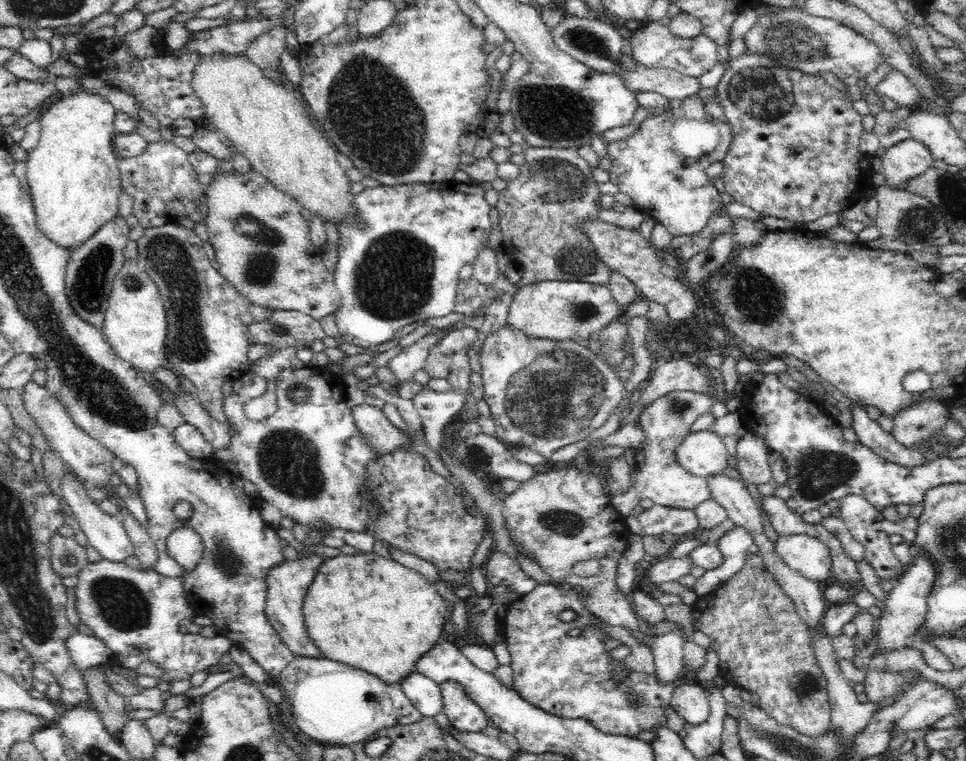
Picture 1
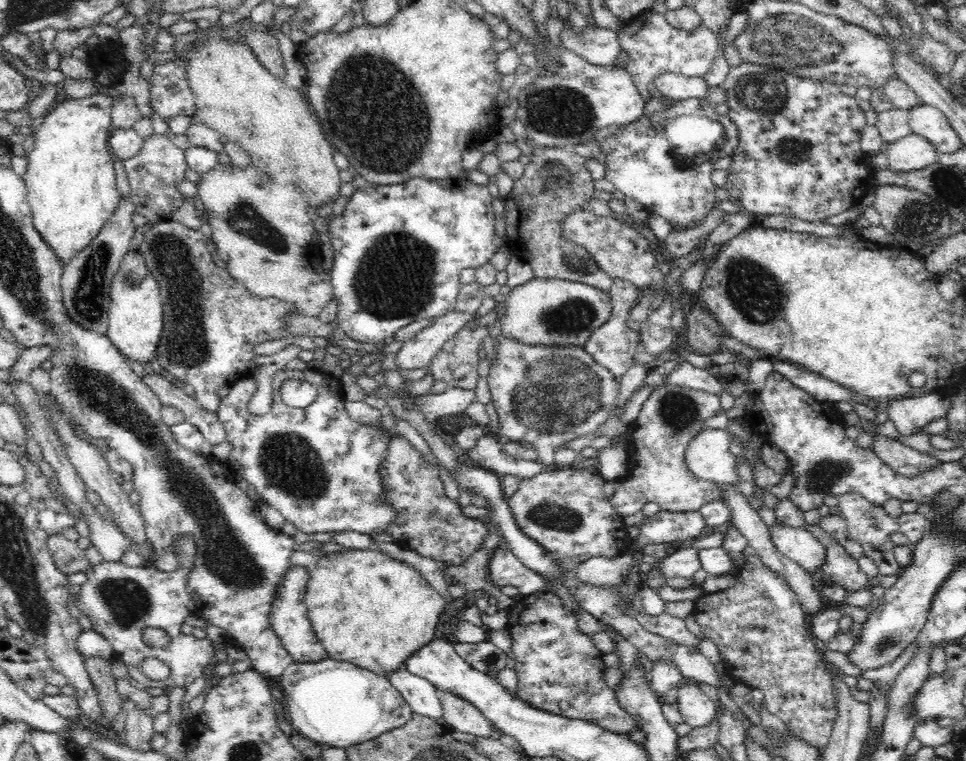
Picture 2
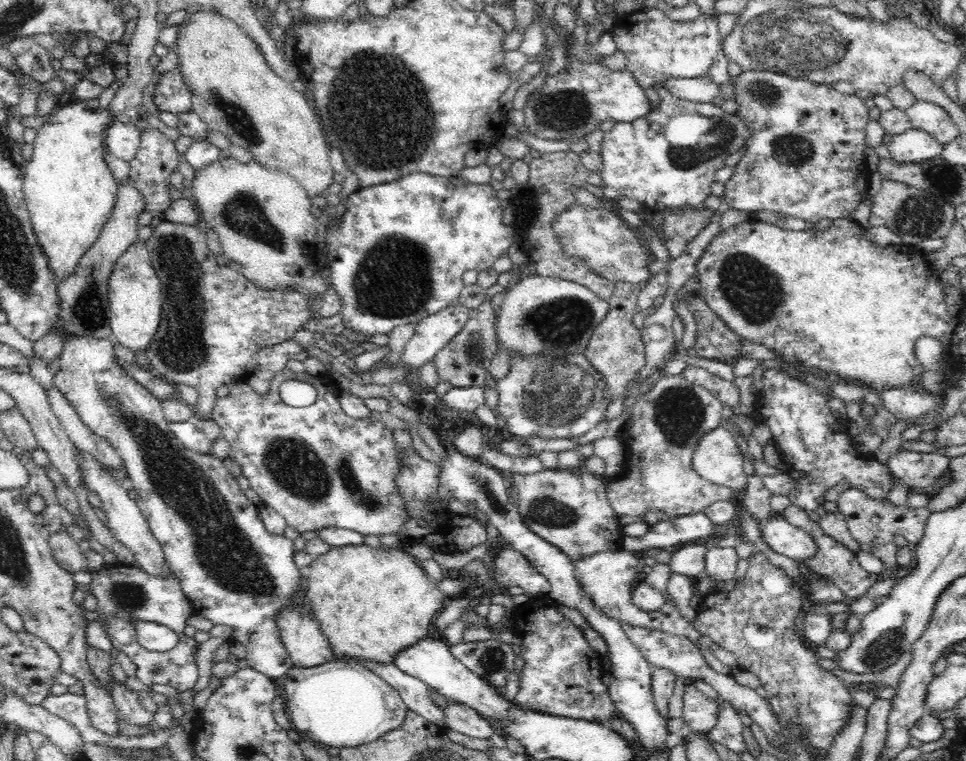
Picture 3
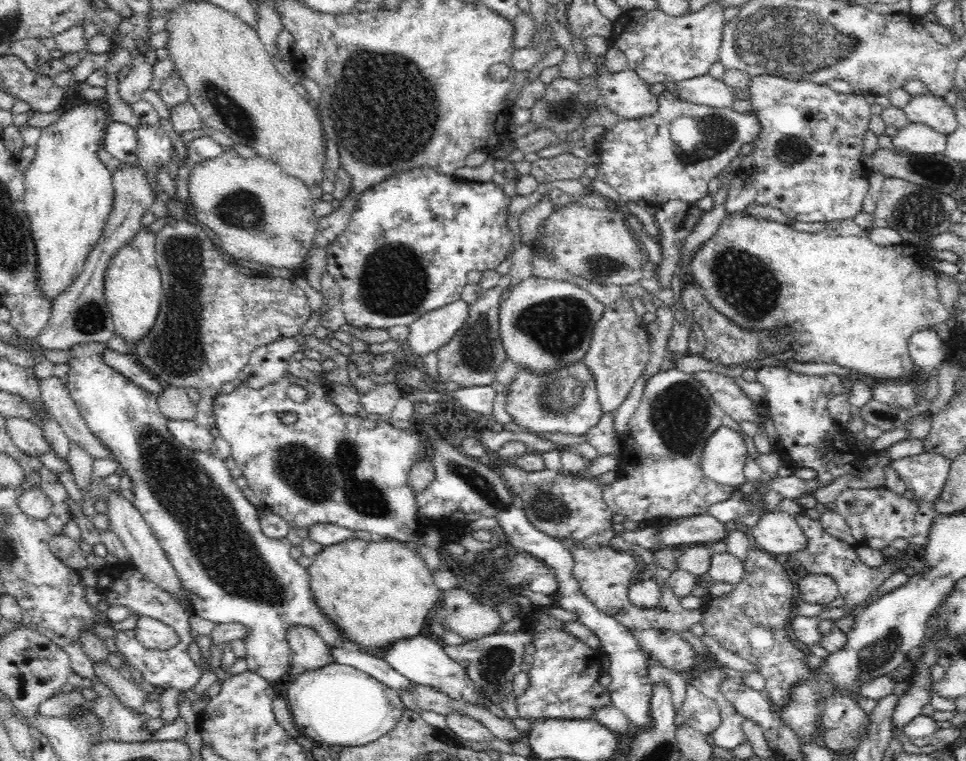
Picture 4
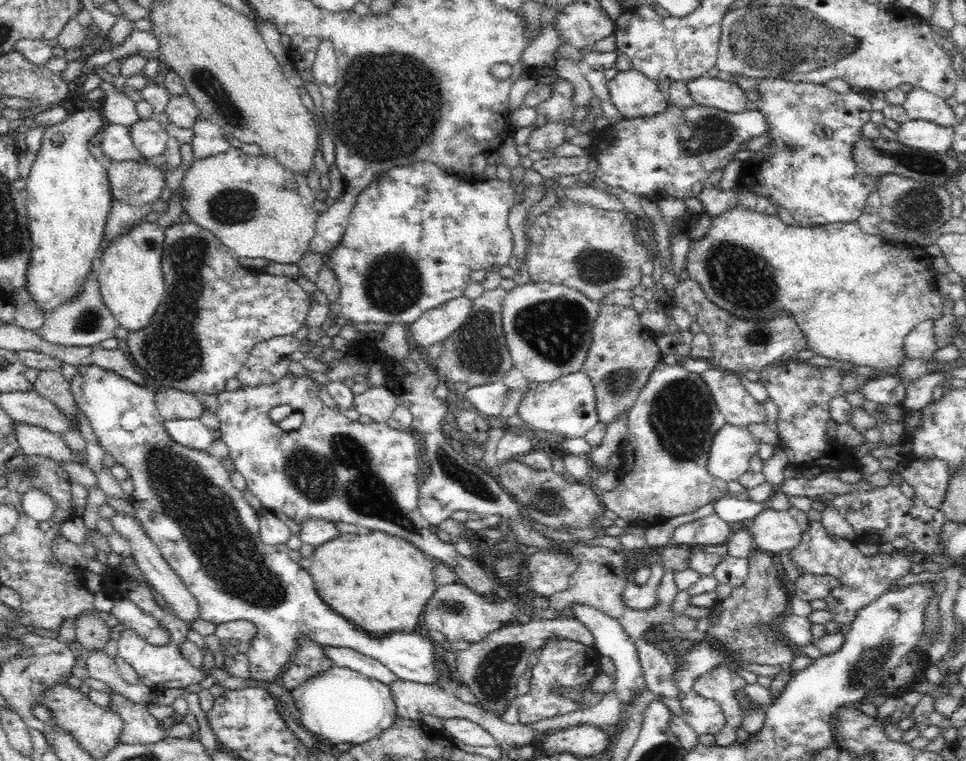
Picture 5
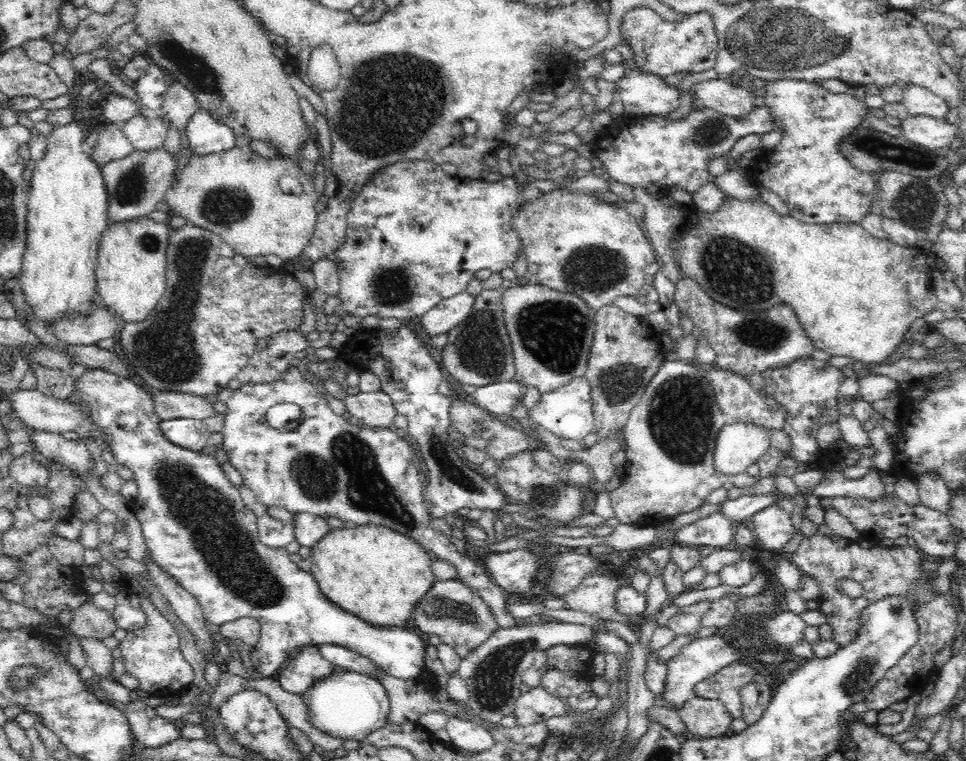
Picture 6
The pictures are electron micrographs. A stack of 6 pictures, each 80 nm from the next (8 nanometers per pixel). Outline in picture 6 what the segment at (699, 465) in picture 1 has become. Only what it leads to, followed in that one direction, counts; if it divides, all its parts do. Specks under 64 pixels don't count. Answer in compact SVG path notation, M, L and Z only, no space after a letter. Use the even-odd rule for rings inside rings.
M752 423L724 425L716 438L714 469L723 475L740 474L771 447L770 429Z

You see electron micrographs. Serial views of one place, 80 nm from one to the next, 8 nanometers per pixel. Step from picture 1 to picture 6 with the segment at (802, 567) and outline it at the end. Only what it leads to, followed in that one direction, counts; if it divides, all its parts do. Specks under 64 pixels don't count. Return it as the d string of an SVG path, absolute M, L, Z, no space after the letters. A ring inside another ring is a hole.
M777 504L760 510L749 519L749 522L757 542L775 554L782 552L782 548L794 534L791 514L782 510Z

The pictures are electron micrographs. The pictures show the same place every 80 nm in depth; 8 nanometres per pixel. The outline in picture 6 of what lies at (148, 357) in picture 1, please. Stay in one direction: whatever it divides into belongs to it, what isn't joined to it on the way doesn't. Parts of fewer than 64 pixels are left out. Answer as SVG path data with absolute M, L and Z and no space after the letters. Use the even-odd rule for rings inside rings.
M148 215L138 217L120 224L109 224L100 236L97 268L95 278L97 293L100 301L112 312L120 315L124 322L140 322L144 320L160 302L164 295L167 281L165 280L167 266L167 249L169 246L171 230L168 224L154 222Z

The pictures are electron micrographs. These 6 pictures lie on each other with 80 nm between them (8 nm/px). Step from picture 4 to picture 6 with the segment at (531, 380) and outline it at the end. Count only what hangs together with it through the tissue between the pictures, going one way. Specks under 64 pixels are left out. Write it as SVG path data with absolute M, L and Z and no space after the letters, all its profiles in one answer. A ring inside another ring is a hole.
M585 377L574 378L556 390L542 392L533 409L528 410L528 415L532 422L550 430L562 440L569 438L570 440L582 441L595 428L591 386L588 385L588 380Z

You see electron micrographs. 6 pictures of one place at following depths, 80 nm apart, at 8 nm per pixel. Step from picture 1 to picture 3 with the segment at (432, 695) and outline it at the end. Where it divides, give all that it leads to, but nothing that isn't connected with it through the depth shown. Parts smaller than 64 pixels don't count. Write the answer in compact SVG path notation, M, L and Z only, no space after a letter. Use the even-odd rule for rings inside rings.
M358 659L357 663L376 673L384 682L396 689L409 710L430 723L445 727L445 715L442 708L432 703L429 697L430 688L421 680L408 676L394 663L380 663L366 659Z

